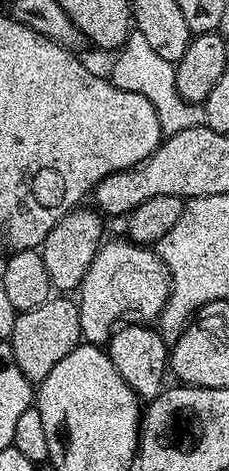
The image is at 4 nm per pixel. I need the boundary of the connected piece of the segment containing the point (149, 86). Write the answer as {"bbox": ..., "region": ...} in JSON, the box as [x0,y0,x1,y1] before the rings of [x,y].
{"bbox":[109,31,205,135],"region":[[[138,31],[132,32],[114,57],[115,62],[111,65],[109,79],[119,89],[145,95],[145,99],[149,99],[157,111],[157,119],[161,123],[164,134],[170,135],[194,125],[204,124],[205,111],[202,105],[189,103],[181,96],[177,87],[177,75],[173,62],[169,59],[161,59],[161,55],[157,55],[157,51],[149,47],[145,35],[141,35]]]}

